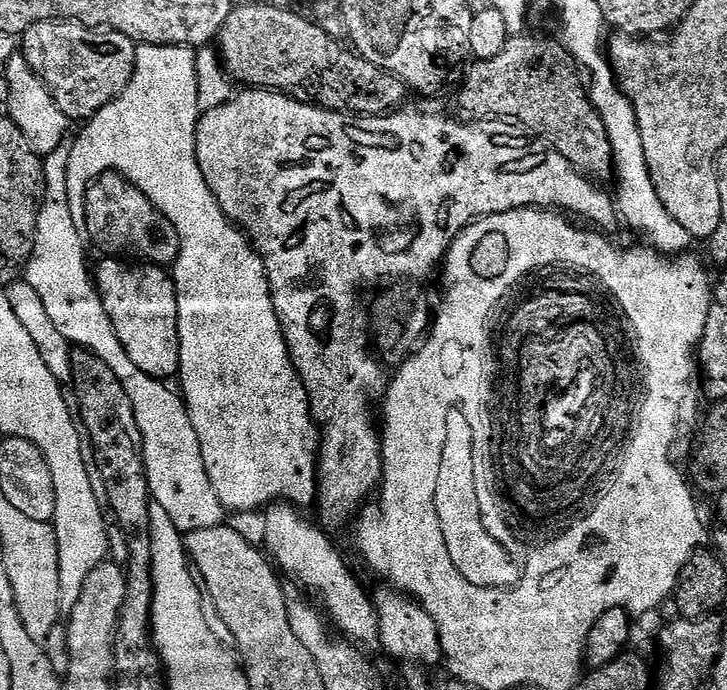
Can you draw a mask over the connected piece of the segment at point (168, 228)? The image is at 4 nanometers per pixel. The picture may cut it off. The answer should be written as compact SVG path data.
M105 174L89 184L82 224L91 247L93 244L105 257L157 266L172 266L180 259L180 239L174 226L125 177Z

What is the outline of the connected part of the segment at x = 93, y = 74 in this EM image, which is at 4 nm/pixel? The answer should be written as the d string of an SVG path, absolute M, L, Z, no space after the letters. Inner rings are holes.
M71 22L36 24L22 33L23 58L70 122L91 120L132 81L137 45L125 36L116 36L113 44L103 44L96 36L95 31Z

